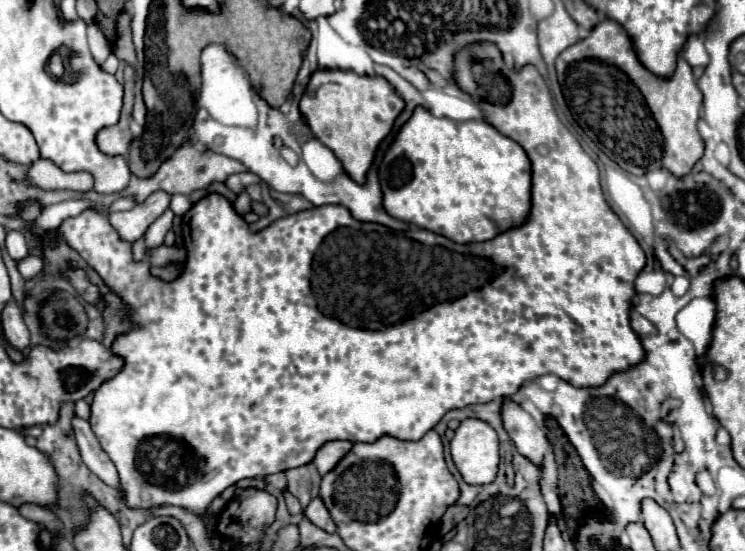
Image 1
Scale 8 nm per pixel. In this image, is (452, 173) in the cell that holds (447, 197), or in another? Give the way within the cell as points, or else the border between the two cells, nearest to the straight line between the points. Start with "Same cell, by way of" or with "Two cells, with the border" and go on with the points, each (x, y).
Same cell, by way of (442, 183)

